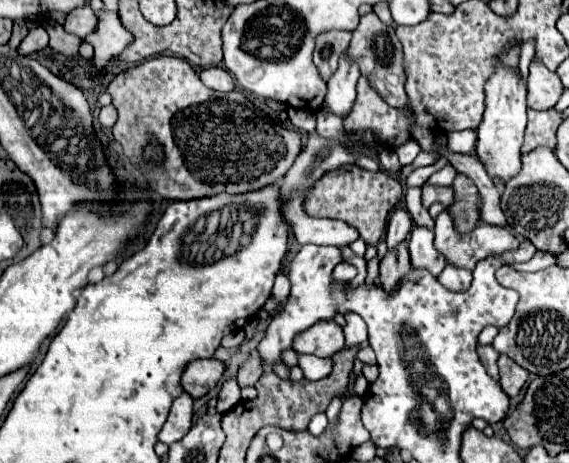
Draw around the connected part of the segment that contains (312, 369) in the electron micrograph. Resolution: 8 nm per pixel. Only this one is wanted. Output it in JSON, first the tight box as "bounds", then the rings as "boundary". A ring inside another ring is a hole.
{"bounds":[299,355,333,381],"boundary":[[[301,355],[299,357],[299,367],[305,371],[303,375],[309,379],[309,381],[319,381],[327,375],[331,375],[331,369],[327,371],[327,363],[329,367],[333,367],[333,359],[321,359],[321,357],[309,357],[309,355]],[[321,367],[321,369],[317,369]]]}

